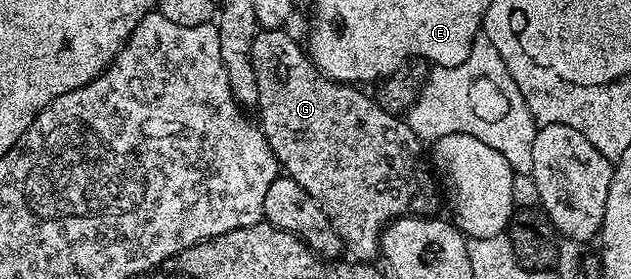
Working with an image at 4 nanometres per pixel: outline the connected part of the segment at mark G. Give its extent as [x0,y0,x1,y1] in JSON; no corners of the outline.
[248,28,442,262]

